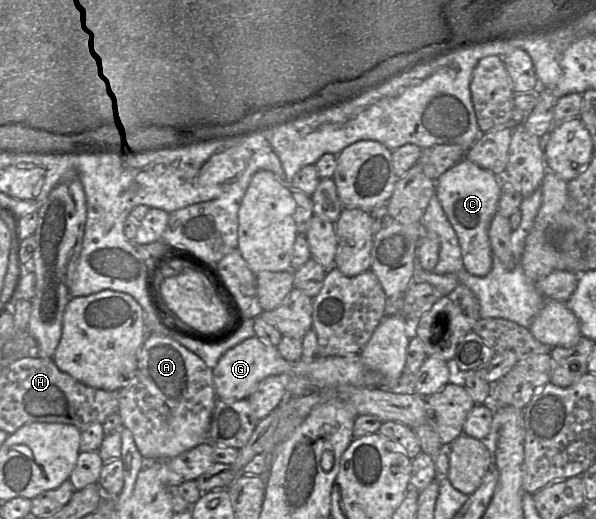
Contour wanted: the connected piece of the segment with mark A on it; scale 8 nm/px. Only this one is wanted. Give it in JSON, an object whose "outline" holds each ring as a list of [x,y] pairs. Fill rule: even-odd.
{"outline":[[[147,334],[139,351],[136,374],[131,382],[118,392],[118,414],[122,425],[131,431],[137,449],[146,462],[175,457],[209,441],[210,423],[217,401],[213,370],[174,338]]]}

